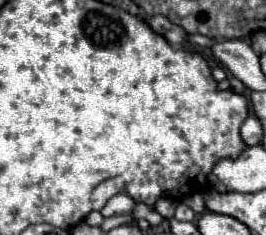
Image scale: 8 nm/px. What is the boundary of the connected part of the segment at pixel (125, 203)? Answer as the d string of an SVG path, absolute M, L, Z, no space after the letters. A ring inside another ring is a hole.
M115 194L105 204L105 208L101 210L101 214L105 218L109 218L109 216L115 216L115 214L129 214L133 208L135 208L135 200L129 194Z

